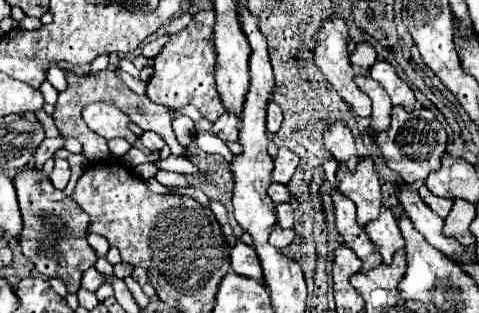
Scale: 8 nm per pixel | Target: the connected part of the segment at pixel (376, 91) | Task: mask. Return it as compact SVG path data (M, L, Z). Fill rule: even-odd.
M358 75L354 77L354 83L358 85L358 89L362 89L370 99L372 99L372 117L370 117L370 129L374 133L380 133L384 129L388 129L390 123L390 111L392 111L392 103L390 103L390 95L384 91L384 87L380 83L376 83L370 75Z

